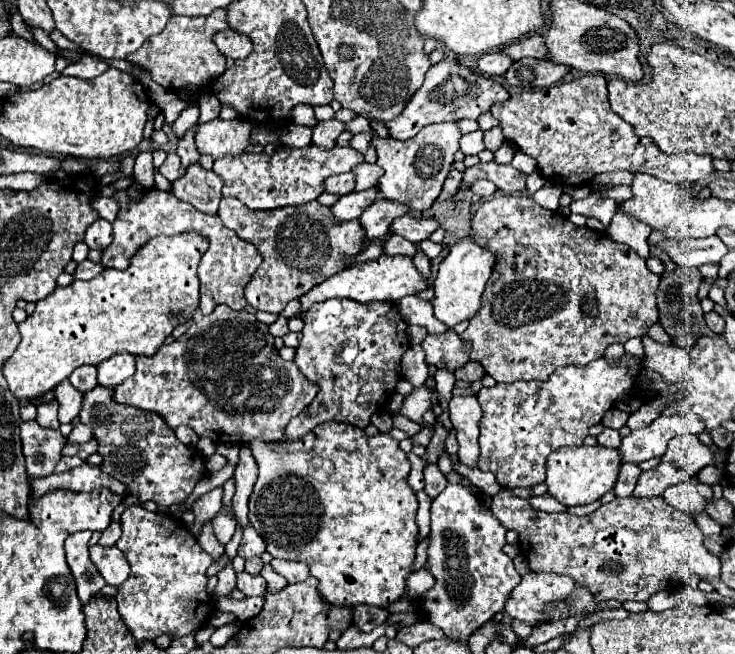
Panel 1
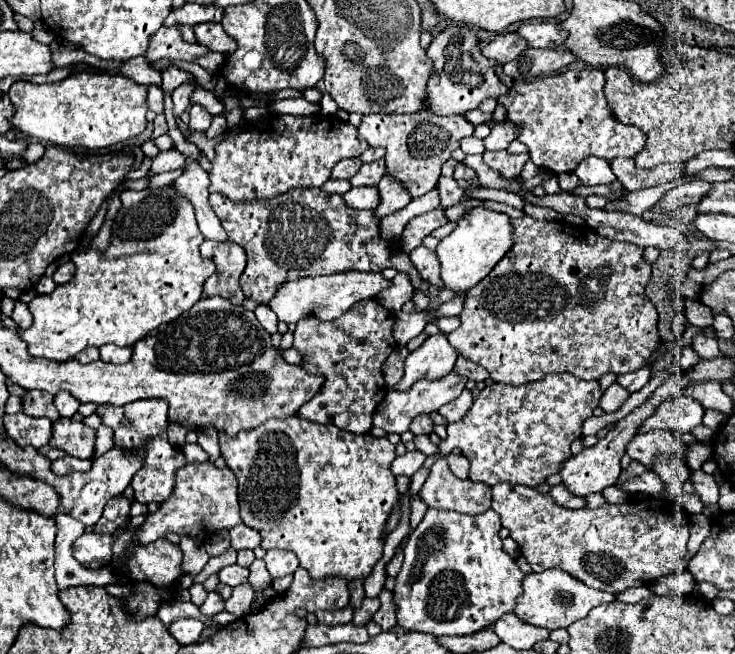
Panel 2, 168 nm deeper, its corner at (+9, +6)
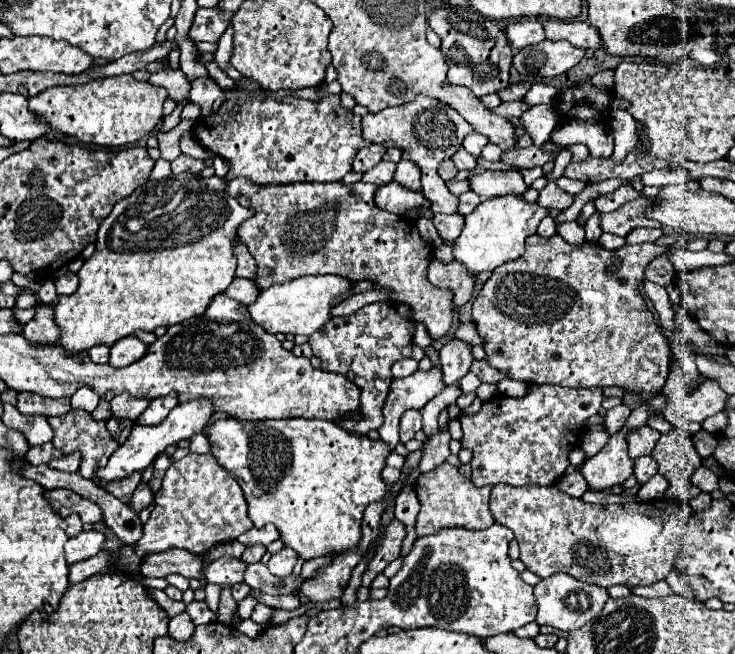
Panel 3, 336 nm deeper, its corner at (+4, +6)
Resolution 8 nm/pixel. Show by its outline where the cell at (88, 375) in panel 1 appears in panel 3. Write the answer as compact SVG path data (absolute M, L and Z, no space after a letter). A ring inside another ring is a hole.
M96 346L96 348L90 348L90 360L96 362L96 364L106 364L108 358L110 358L110 348L108 346Z

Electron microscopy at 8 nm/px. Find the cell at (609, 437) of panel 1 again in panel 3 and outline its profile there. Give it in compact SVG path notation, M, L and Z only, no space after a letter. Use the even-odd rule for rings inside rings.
M577 467L577 470L572 474L564 474L556 486L560 491L576 498L580 498L588 490L588 485L580 472L580 467Z

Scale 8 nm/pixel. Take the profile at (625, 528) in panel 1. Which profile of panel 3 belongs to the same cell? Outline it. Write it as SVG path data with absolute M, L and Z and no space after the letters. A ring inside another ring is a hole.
M496 484L490 494L490 512L494 520L502 526L508 526L518 544L520 560L526 570L548 578L556 572L566 572L582 582L596 584L602 588L624 584L628 588L646 586L664 580L674 568L674 560L680 550L680 536L692 516L692 508L676 504L674 500L656 500L654 502L626 502L626 504L586 504L580 498L572 498L560 492L556 486L508 486Z

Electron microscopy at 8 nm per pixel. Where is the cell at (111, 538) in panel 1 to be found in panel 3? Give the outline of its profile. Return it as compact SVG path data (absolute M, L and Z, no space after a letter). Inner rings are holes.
M142 482L142 484L134 490L134 496L132 496L130 506L132 506L136 512L140 512L142 508L150 506L150 502L152 502L152 500L154 500L154 492L150 490L150 486L148 486L146 482Z

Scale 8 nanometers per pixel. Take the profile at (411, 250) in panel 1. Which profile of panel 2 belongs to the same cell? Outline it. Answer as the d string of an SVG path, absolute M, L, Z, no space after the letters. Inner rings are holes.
M423 244L421 246L417 246L411 254L409 254L409 258L411 258L411 264L419 270L419 274L421 274L421 278L423 280L429 280L431 284L435 284L435 286L443 286L441 284L441 280L439 280L439 260L437 260L437 256L431 252L431 250L427 250Z

